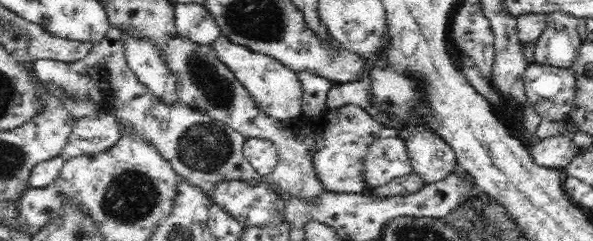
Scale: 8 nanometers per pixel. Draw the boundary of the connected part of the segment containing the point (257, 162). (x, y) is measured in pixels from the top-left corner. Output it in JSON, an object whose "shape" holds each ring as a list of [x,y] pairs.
{"shape":[[[245,137],[242,147],[244,159],[260,178],[267,178],[275,171],[277,151],[271,140],[258,137]]]}

